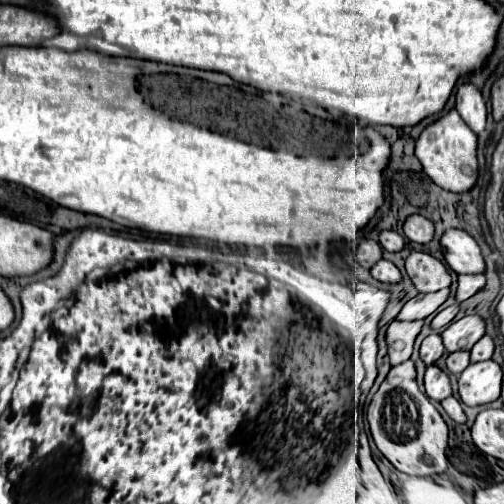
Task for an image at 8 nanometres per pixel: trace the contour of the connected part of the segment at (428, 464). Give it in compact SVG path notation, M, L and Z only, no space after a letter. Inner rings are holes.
M411 359L391 367L389 375L369 403L367 421L377 449L397 471L423 477L437 475L447 469L445 449L449 429L441 413L427 399L427 395L419 391L415 381L415 365Z

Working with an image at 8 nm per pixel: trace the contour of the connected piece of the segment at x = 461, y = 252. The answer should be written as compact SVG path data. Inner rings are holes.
M445 229L441 249L447 265L455 273L483 273L485 263L475 239L463 229Z

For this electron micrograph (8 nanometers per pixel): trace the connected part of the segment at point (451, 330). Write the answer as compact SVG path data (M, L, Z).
M465 315L441 331L443 345L449 353L471 349L485 335L485 321L479 315Z

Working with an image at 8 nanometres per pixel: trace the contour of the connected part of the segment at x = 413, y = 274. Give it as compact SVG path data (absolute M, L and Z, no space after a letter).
M411 251L411 255L405 259L405 271L419 293L433 293L451 285L447 267L423 251Z

